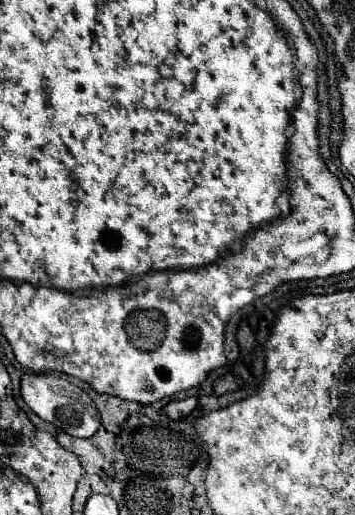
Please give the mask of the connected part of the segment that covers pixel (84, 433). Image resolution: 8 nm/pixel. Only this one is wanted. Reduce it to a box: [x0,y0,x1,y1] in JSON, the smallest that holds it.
[21,373,99,439]

